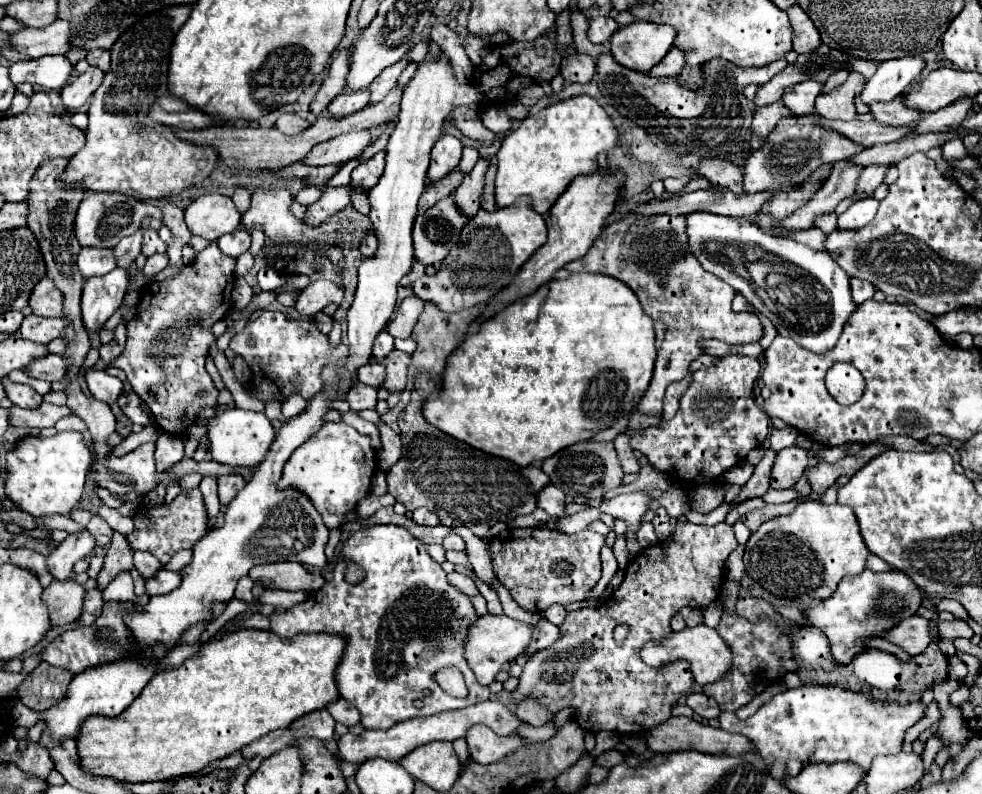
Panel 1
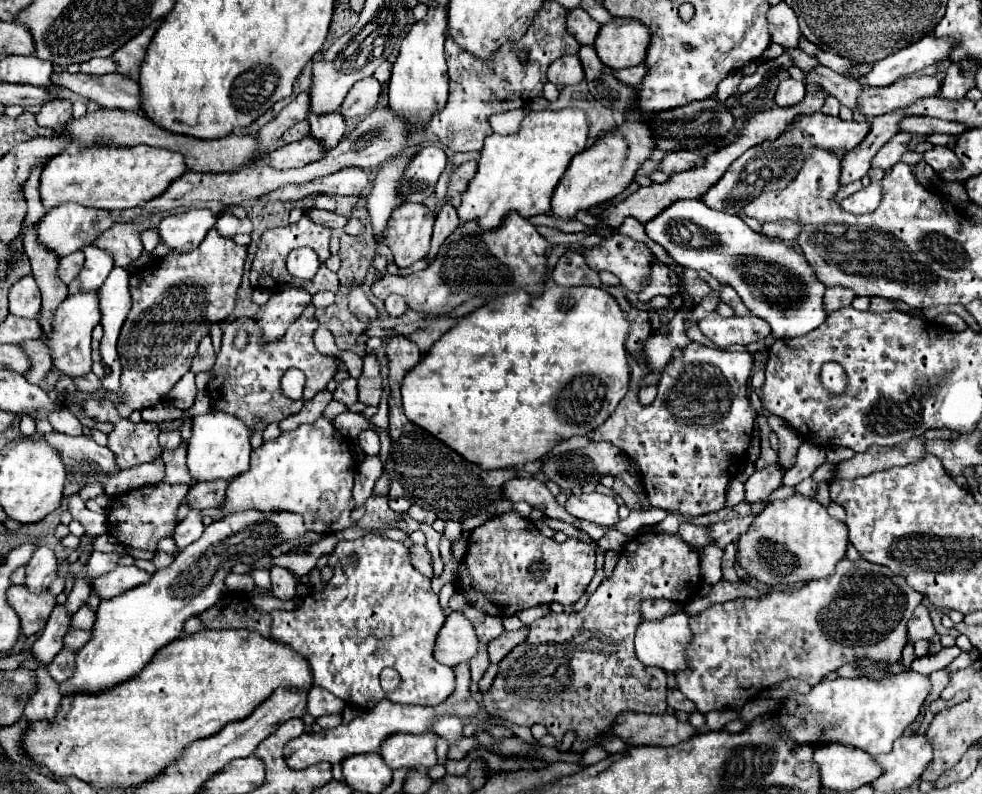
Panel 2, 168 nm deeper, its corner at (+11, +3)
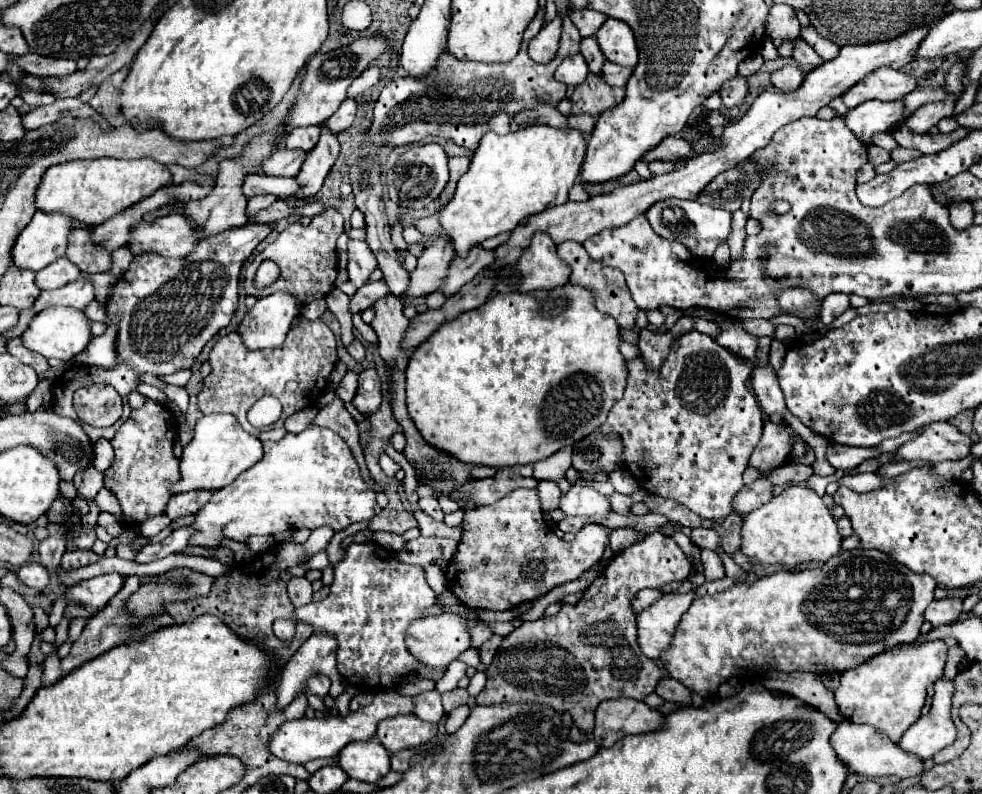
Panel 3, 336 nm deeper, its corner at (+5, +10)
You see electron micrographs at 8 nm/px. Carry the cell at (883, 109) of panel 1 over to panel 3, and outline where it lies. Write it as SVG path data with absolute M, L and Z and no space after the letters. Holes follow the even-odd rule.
M797 42L797 46L795 46L795 50L793 50L793 58L797 60L797 64L799 66L803 66L803 68L817 68L817 66L821 66L823 64L823 58L807 44L807 42Z

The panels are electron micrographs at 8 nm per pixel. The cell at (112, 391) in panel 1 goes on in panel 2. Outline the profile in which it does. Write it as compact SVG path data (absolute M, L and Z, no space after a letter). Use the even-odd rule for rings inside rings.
M75 293L69 295L51 317L51 333L41 335L41 341L47 345L51 361L69 377L81 377L91 371L91 331L99 323L97 293Z

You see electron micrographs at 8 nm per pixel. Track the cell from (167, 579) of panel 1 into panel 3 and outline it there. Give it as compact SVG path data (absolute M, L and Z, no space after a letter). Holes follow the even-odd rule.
M113 572L95 576L67 588L67 608L65 614L71 618L93 616L107 606L107 602L123 588L125 576Z

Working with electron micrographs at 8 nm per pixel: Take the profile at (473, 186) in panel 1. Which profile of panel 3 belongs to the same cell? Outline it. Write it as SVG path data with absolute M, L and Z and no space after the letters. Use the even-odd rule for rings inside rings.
M447 234L433 240L433 244L425 248L423 254L419 256L419 264L411 272L411 284L405 296L427 296L433 290L437 290L441 280L445 278L453 254L455 252Z

